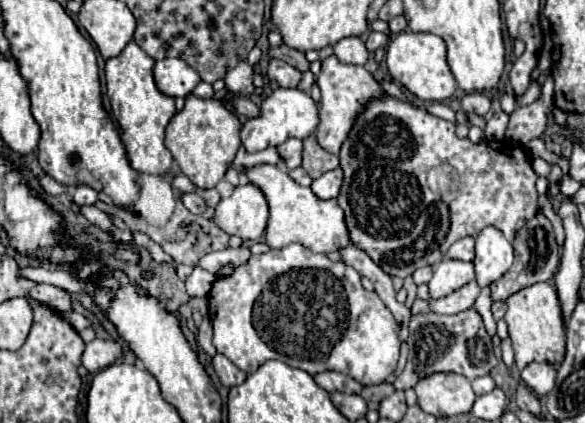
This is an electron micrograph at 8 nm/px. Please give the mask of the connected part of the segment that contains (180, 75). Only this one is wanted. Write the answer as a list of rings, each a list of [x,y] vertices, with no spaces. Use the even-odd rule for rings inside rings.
[[[164,58],[158,60],[154,66],[154,80],[162,94],[172,98],[184,98],[196,88],[200,76],[182,58]]]

